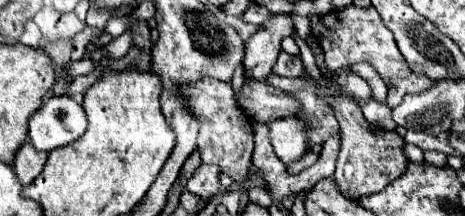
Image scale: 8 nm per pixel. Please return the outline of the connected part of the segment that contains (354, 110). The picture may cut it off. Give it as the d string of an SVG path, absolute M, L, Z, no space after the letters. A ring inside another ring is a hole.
M316 88L316 96L334 112L340 128L342 128L342 150L338 156L338 166L334 172L334 180L344 196L350 200L368 196L372 192L384 190L390 182L400 178L408 160L402 152L404 140L396 132L386 132L380 138L368 132L368 124L352 98L344 98L344 94L332 94L328 88Z

